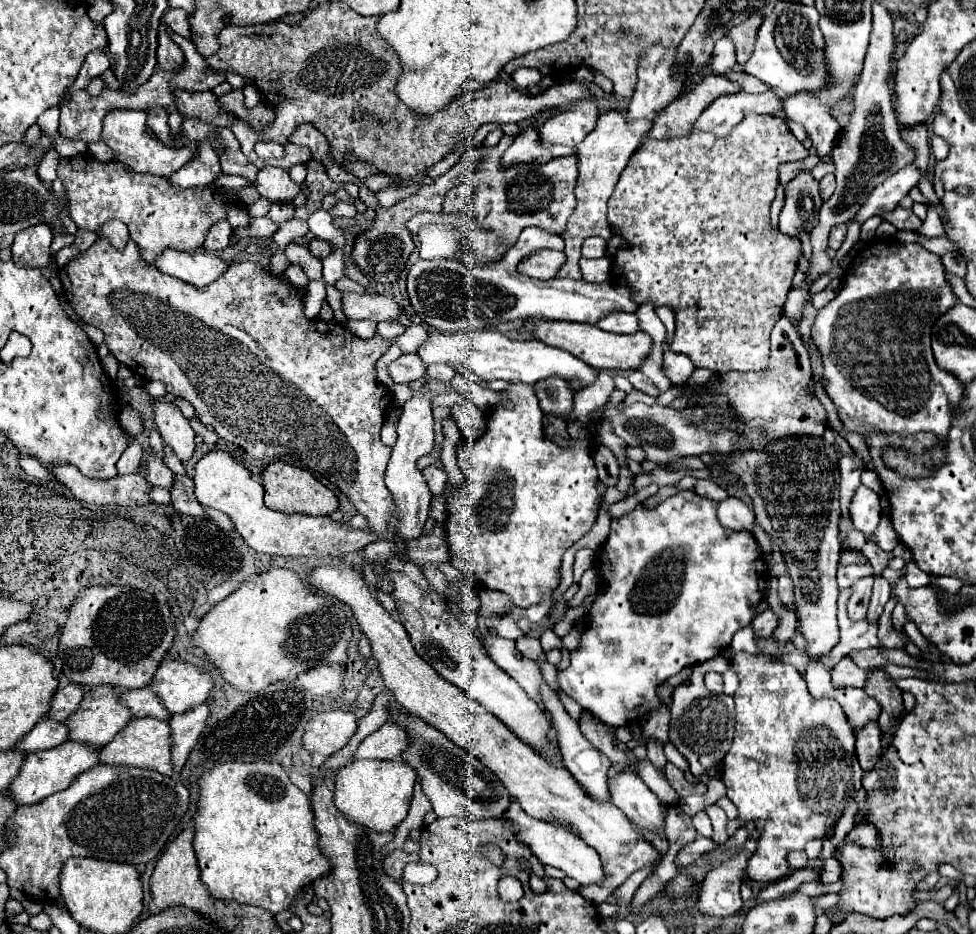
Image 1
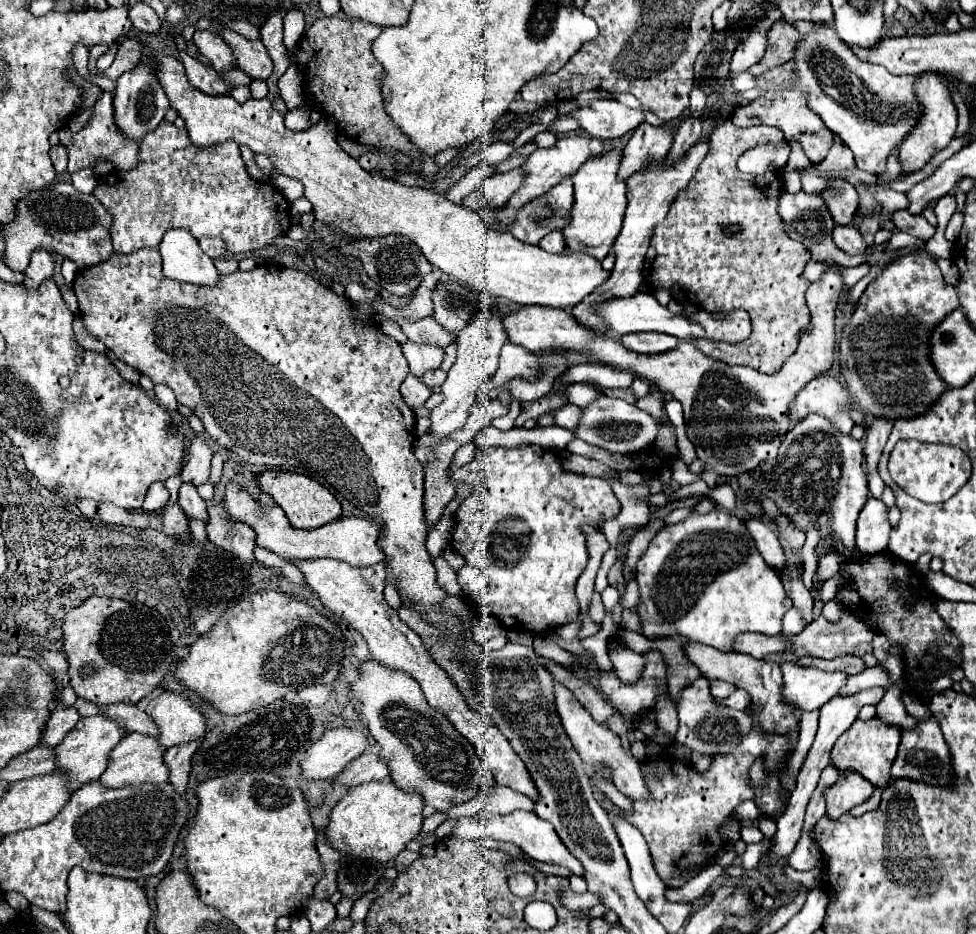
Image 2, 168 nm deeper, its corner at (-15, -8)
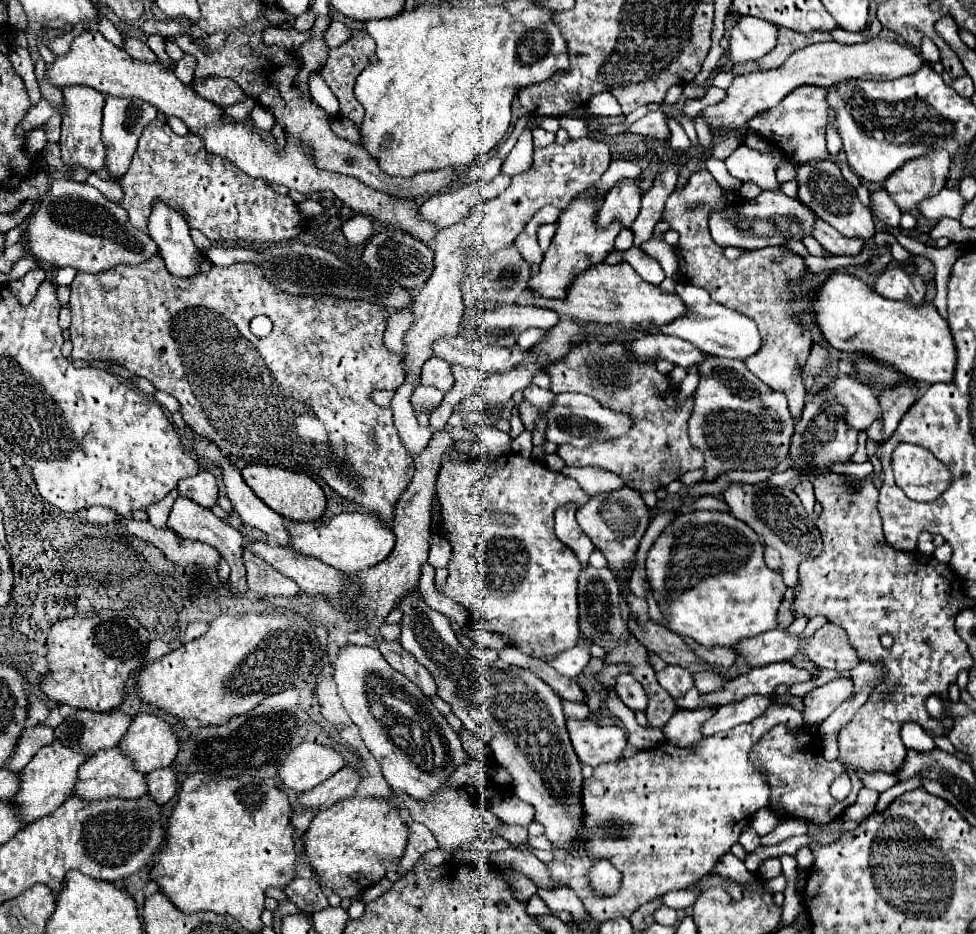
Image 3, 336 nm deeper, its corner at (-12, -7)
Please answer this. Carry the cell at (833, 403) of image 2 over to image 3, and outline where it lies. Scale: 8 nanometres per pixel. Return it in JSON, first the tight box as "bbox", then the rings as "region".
{"bbox":[819,377,881,429],"region":[[[835,377],[827,387],[819,391],[823,399],[835,399],[845,409],[845,423],[855,429],[867,429],[881,411],[877,405],[877,393],[869,385],[857,381],[855,377]]]}

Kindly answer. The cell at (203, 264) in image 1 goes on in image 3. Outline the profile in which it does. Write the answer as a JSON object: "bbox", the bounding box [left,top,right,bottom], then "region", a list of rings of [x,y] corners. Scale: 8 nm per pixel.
{"bbox":[149,201,203,277],"region":[[[157,201],[157,205],[153,207],[153,213],[149,217],[149,237],[157,243],[159,255],[163,257],[165,267],[171,275],[175,275],[175,277],[193,277],[193,275],[199,273],[203,257],[201,257],[201,251],[195,247],[195,243],[189,235],[187,221],[181,217],[181,213],[173,211],[167,205],[161,205]]]}

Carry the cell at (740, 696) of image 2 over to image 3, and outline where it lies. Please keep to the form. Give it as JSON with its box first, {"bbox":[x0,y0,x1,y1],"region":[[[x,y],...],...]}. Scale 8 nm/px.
{"bbox":[675,687,705,709],"region":[[[695,687],[689,689],[689,693],[683,699],[675,699],[675,703],[677,703],[677,707],[689,707],[689,709],[697,709],[697,707],[705,705],[701,699],[701,693]]]}

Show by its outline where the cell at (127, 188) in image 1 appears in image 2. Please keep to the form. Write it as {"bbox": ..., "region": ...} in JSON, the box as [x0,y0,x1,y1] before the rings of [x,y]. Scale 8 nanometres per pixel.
{"bbox":[94,120,290,256],"region":[[[162,120],[160,126],[140,142],[138,166],[128,172],[114,170],[104,176],[94,190],[94,196],[114,216],[112,242],[114,250],[122,254],[140,250],[144,246],[156,248],[162,240],[162,234],[170,228],[186,228],[194,238],[218,236],[234,256],[270,246],[276,236],[284,236],[290,230],[288,200],[270,182],[255,180],[246,172],[236,142],[229,140],[214,148],[196,148],[190,142],[186,130],[180,130],[166,120]]]}

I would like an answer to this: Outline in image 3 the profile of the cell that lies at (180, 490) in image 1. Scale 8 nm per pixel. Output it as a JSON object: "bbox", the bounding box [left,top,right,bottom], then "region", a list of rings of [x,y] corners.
{"bbox":[243,547,299,597],"region":[[[247,547],[243,549],[243,565],[247,571],[247,585],[251,591],[271,597],[293,597],[299,593],[297,583],[281,575],[277,569],[273,569],[261,557],[251,553]]]}

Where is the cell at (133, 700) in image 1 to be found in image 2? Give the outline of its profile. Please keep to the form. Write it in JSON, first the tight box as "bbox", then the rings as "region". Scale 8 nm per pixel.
{"bbox":[100,704,156,736],"region":[[[112,704],[100,710],[104,716],[112,718],[116,724],[120,724],[126,732],[138,732],[144,736],[156,736],[156,724],[150,720],[150,716],[142,710],[138,710],[132,704]]]}

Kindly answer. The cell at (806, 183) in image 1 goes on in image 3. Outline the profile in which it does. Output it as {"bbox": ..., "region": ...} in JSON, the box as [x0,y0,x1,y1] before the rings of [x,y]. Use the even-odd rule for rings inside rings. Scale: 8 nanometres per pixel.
{"bbox":[709,189,815,249],"region":[[[781,189],[775,191],[761,191],[759,197],[751,201],[743,201],[741,205],[733,205],[733,209],[715,211],[709,215],[709,231],[713,241],[721,247],[745,247],[745,249],[761,249],[769,245],[783,245],[789,239],[803,239],[813,233],[815,229],[815,213],[803,205],[799,199],[787,197]],[[759,219],[771,221],[779,235],[759,235]]]}

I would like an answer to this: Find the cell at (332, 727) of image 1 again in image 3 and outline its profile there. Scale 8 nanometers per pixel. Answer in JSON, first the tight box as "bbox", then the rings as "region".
{"bbox":[279,743,345,793],"region":[[[301,743],[289,753],[285,765],[281,765],[279,777],[287,787],[303,793],[337,773],[345,763],[343,753],[329,745]]]}

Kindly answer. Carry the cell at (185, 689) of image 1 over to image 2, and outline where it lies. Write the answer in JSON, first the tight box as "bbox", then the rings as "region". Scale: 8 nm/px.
{"bbox":[146,692,204,748],"region":[[[160,692],[146,708],[146,714],[156,722],[162,748],[172,748],[204,736],[204,716],[192,706],[186,696]]]}

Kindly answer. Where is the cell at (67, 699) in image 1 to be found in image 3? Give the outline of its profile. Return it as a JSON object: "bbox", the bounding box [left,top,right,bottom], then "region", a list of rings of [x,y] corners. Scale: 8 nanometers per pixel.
{"bbox":[9,723,55,771],"region":[[[39,723],[39,725],[33,725],[33,727],[27,727],[17,743],[17,751],[13,753],[13,757],[9,759],[9,769],[13,771],[21,771],[29,761],[31,757],[45,745],[53,743],[55,735],[53,735],[53,727],[45,725],[45,723]]]}

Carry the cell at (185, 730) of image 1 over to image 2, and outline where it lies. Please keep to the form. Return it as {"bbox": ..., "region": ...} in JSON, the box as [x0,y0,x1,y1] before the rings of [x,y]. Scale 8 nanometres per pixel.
{"bbox":[164,742,200,796],"region":[[[188,742],[188,744],[180,744],[180,746],[174,746],[174,748],[164,752],[164,764],[170,770],[170,780],[168,782],[174,786],[174,790],[180,796],[186,792],[188,774],[192,770],[190,760],[192,760],[192,754],[196,752],[198,746],[200,746],[200,742]]]}

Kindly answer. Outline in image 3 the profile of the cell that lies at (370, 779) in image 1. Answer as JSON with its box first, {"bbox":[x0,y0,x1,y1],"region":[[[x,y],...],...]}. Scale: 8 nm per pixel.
{"bbox":[305,797,409,897],"region":[[[353,797],[341,803],[335,803],[317,813],[305,833],[305,855],[311,861],[313,871],[317,871],[321,885],[329,891],[337,893],[339,897],[355,897],[383,879],[385,869],[381,865],[383,859],[399,859],[407,847],[409,829],[407,823],[401,819],[401,811],[397,805],[391,803],[387,797]]]}

